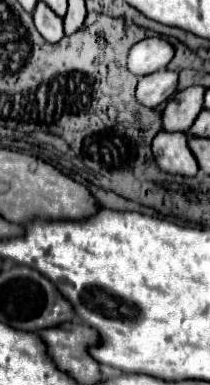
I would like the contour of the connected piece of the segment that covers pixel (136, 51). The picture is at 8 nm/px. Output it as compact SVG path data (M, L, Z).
M147 37L131 47L129 53L129 71L143 77L153 71L165 69L173 59L175 49L163 37Z

